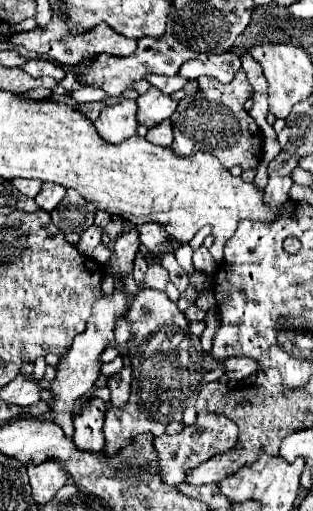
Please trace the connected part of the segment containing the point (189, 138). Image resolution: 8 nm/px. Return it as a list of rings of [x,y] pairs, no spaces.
[[[243,69],[237,71],[235,79],[227,85],[217,83],[213,77],[199,77],[199,91],[195,95],[187,95],[179,101],[175,115],[171,117],[175,141],[173,153],[175,155],[193,155],[199,151],[209,151],[215,155],[223,167],[231,169],[239,165],[241,169],[255,169],[259,167],[261,153],[263,153],[263,131],[245,111],[247,99],[251,99],[253,87],[247,81]]]

